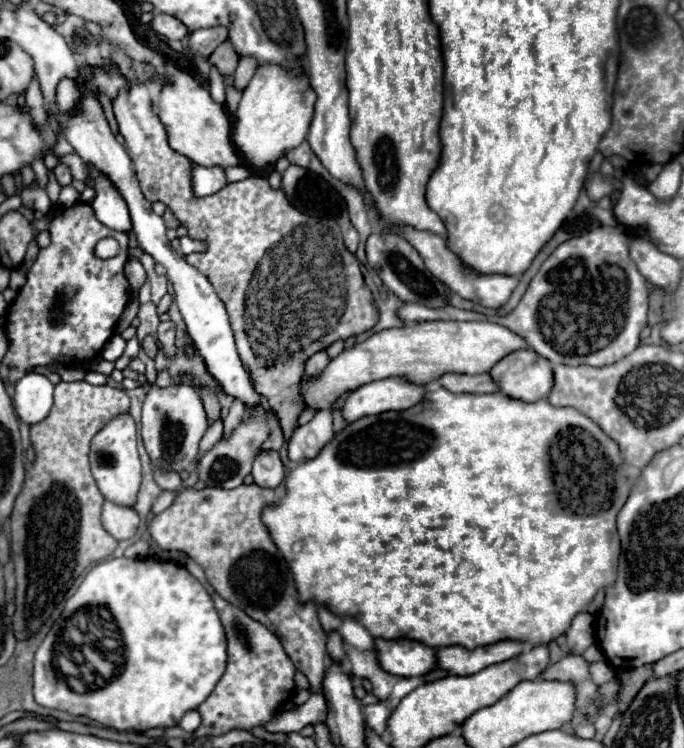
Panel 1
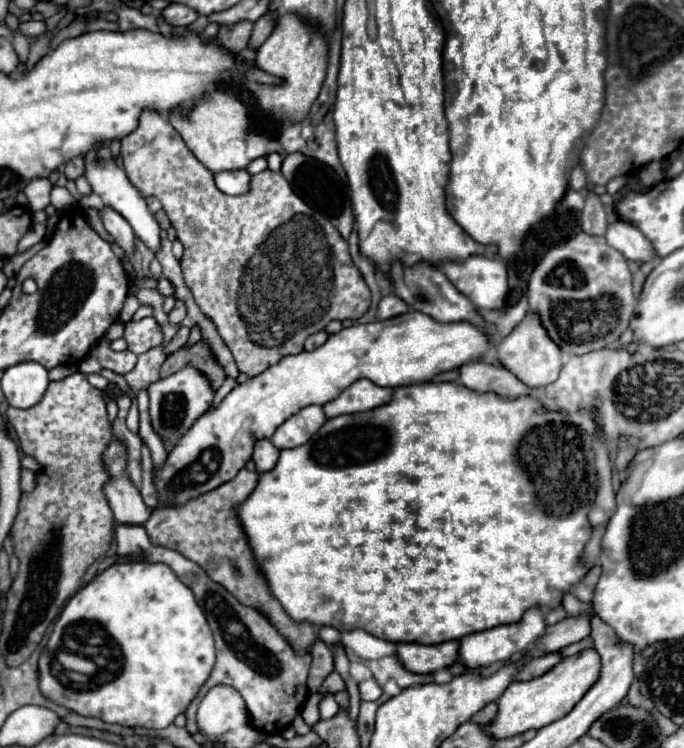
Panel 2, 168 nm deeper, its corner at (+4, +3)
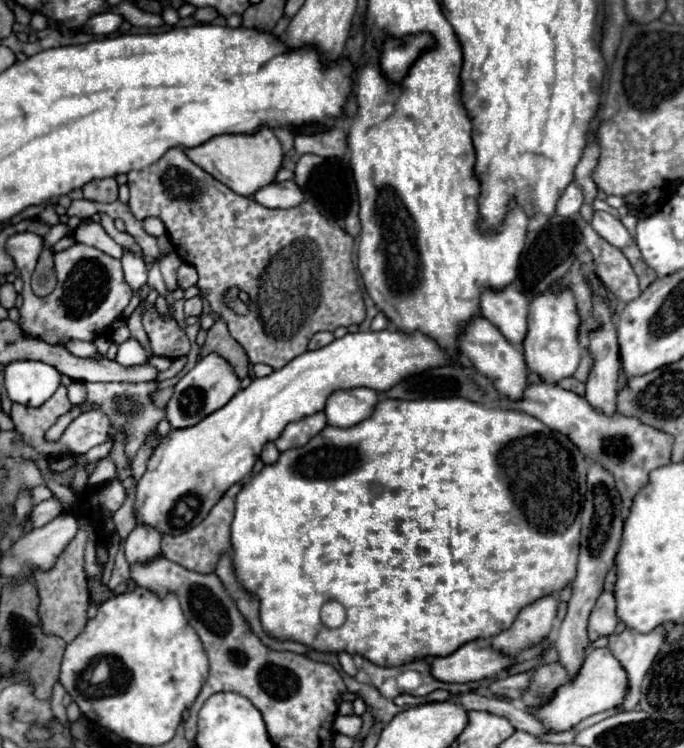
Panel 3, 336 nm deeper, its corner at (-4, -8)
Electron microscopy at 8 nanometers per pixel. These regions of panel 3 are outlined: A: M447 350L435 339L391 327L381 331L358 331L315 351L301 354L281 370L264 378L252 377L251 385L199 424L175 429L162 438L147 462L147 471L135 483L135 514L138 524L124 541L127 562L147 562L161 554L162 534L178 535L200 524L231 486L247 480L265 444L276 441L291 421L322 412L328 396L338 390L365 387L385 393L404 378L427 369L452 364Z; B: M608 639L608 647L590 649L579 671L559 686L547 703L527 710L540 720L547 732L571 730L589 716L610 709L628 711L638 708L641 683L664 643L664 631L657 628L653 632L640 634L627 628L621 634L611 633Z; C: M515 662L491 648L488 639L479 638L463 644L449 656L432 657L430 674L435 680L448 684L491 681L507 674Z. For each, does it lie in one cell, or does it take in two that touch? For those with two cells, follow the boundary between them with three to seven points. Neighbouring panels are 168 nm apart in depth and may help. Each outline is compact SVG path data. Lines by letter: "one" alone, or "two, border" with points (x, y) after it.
A: two, border (138, 523), (147, 523), (152, 527), (156, 527), (162, 533)
B: two, border (608, 646), (608, 650), (619, 662), (626, 675), (626, 692), (616, 708)
C: one

